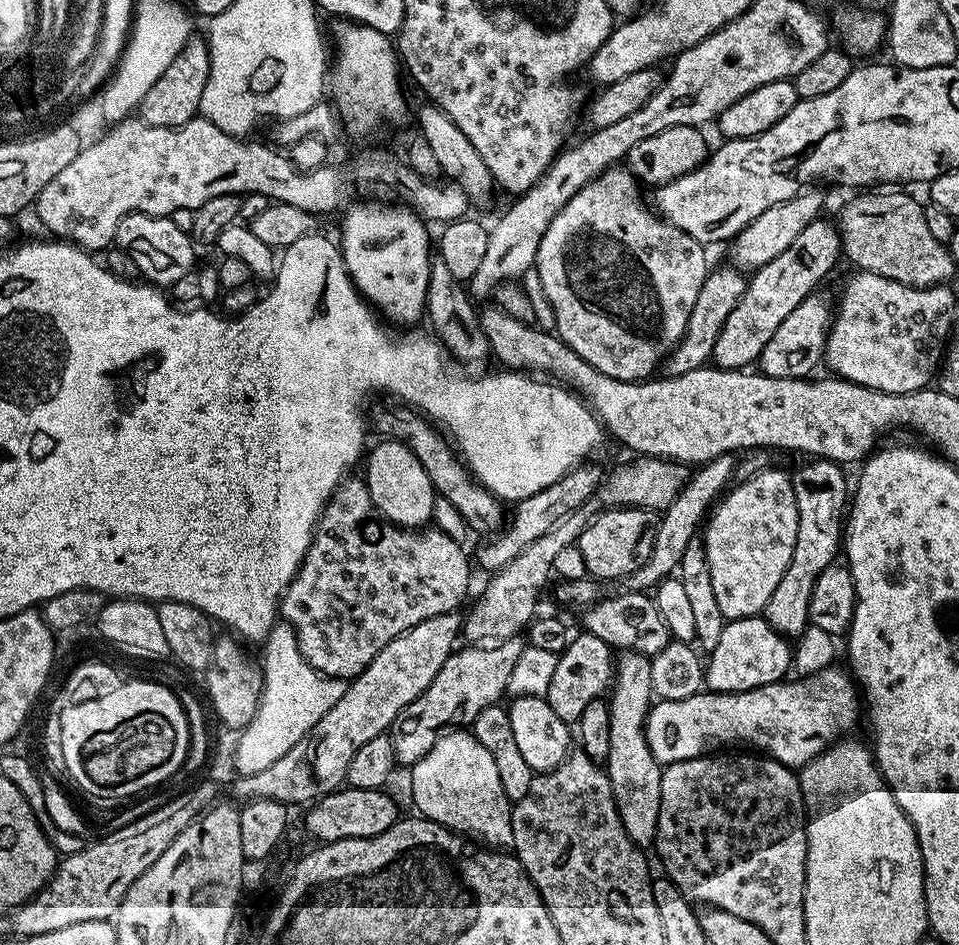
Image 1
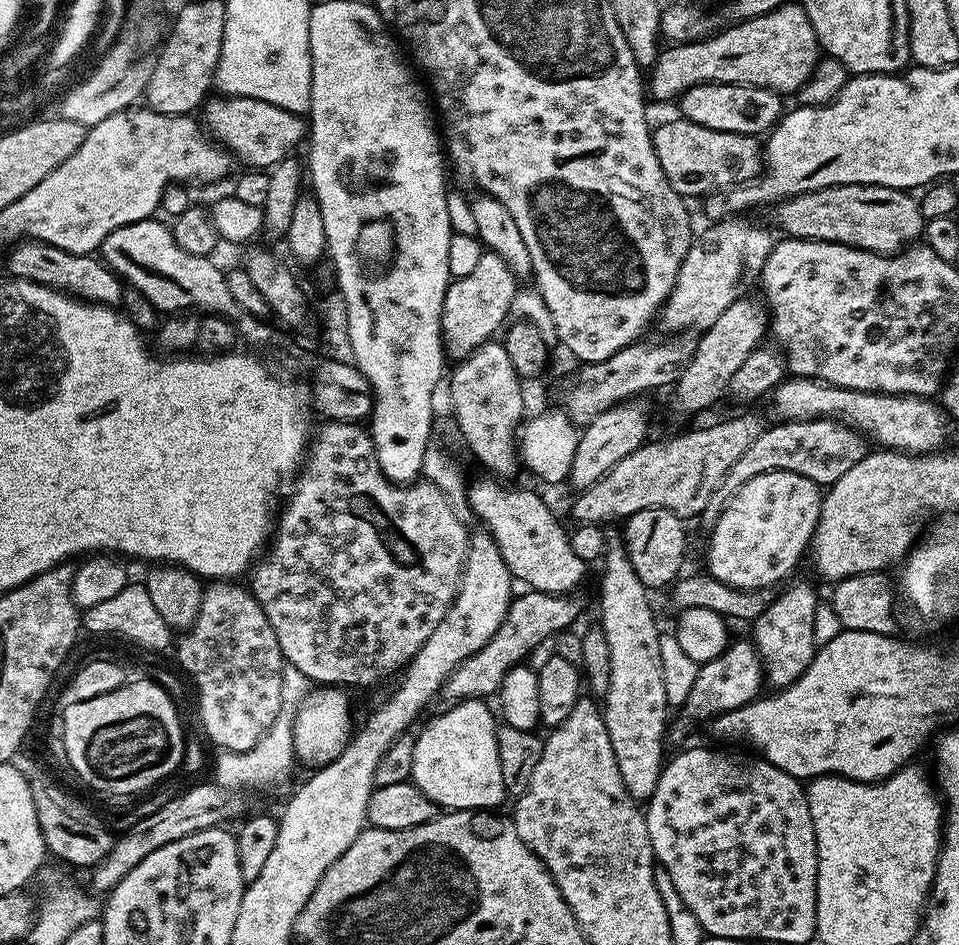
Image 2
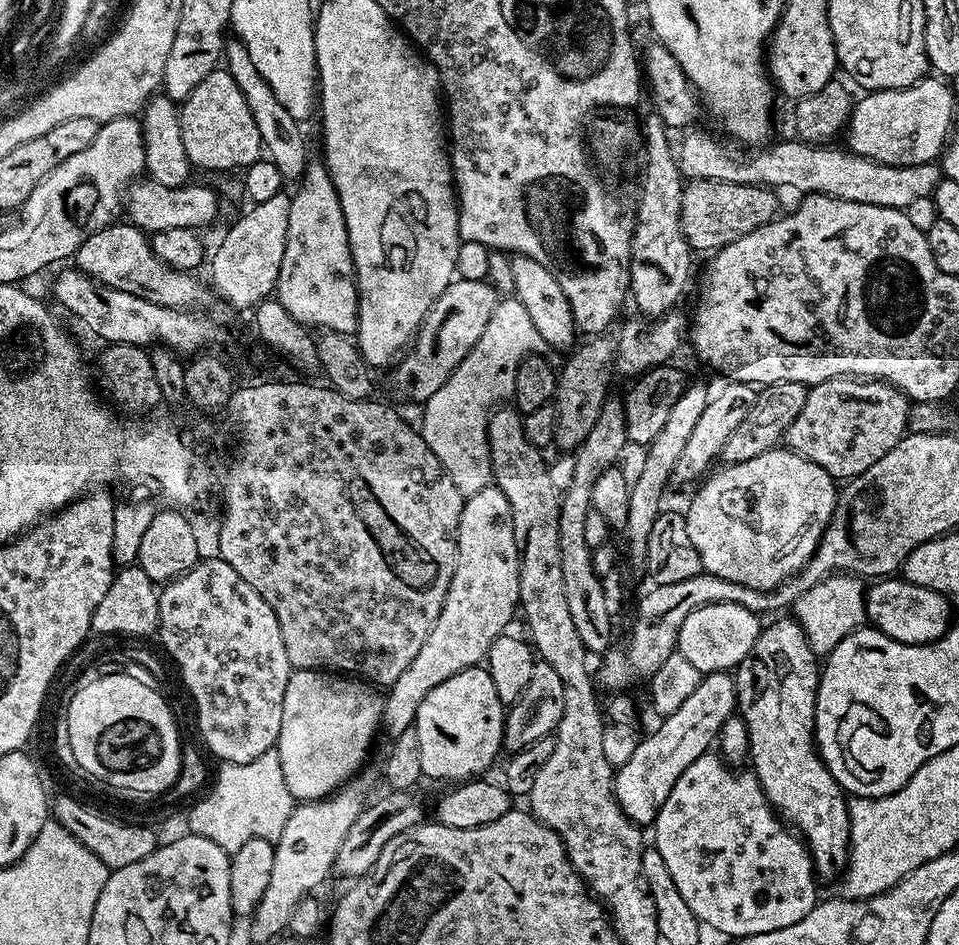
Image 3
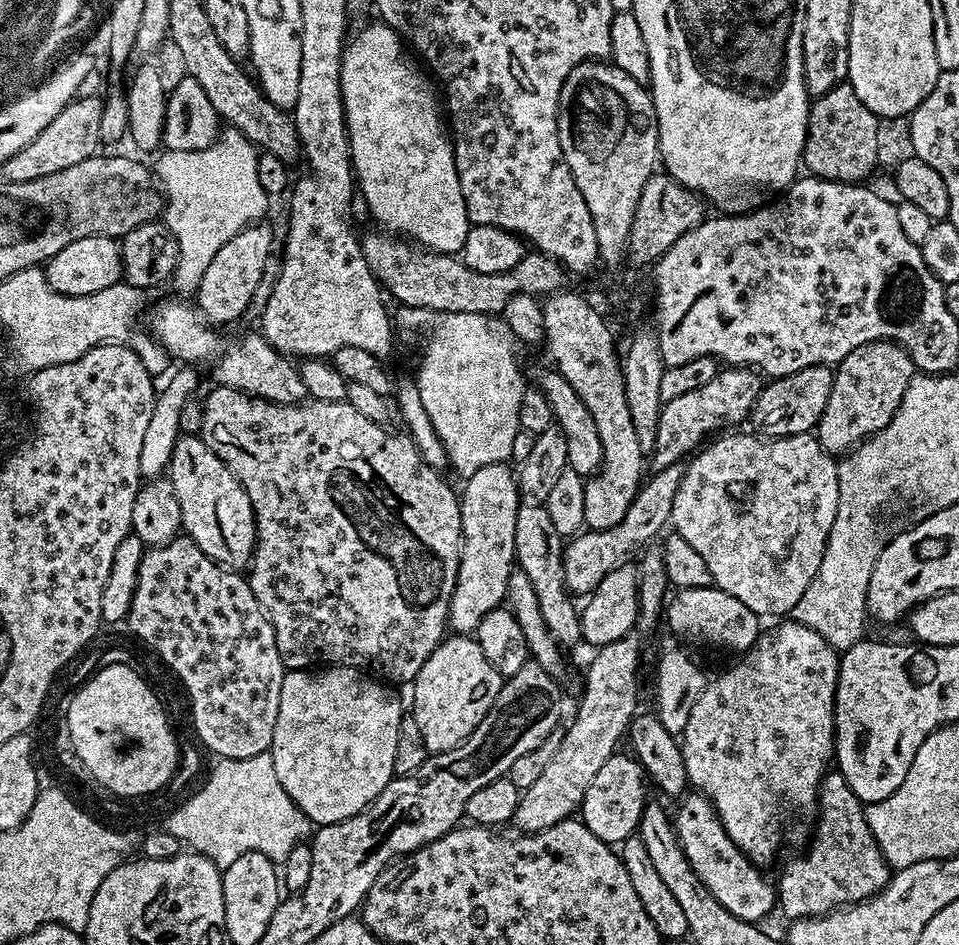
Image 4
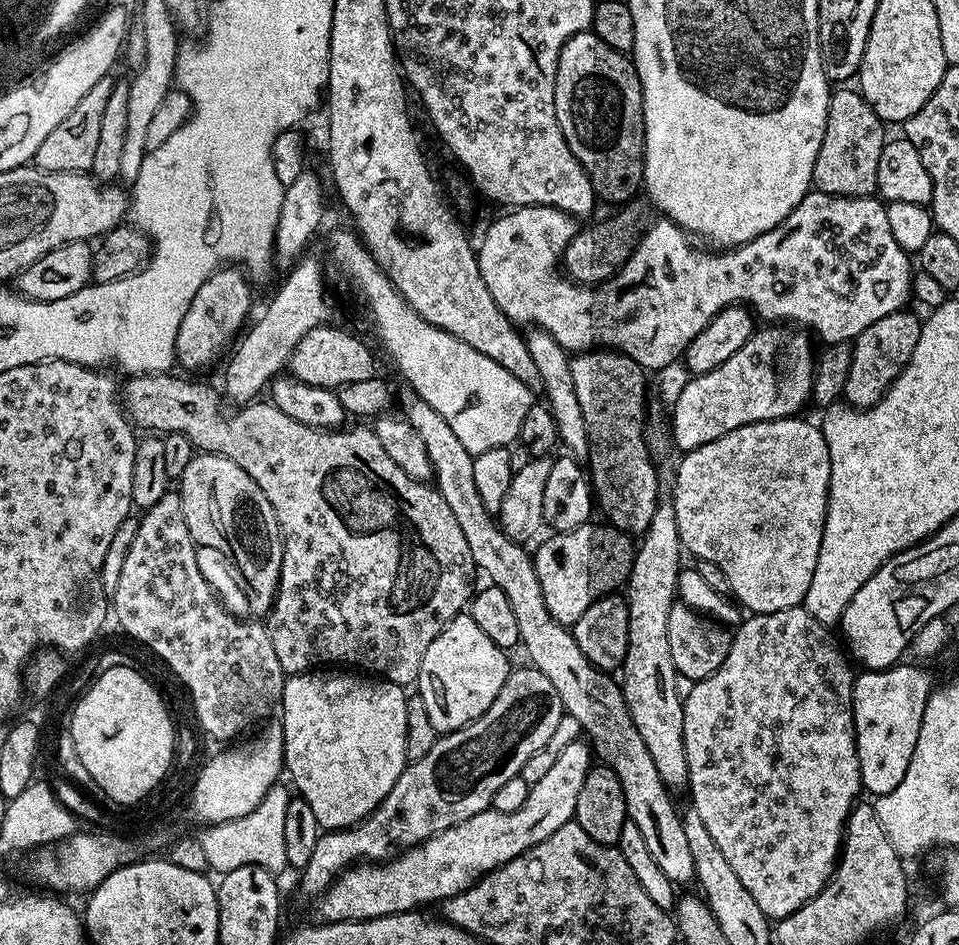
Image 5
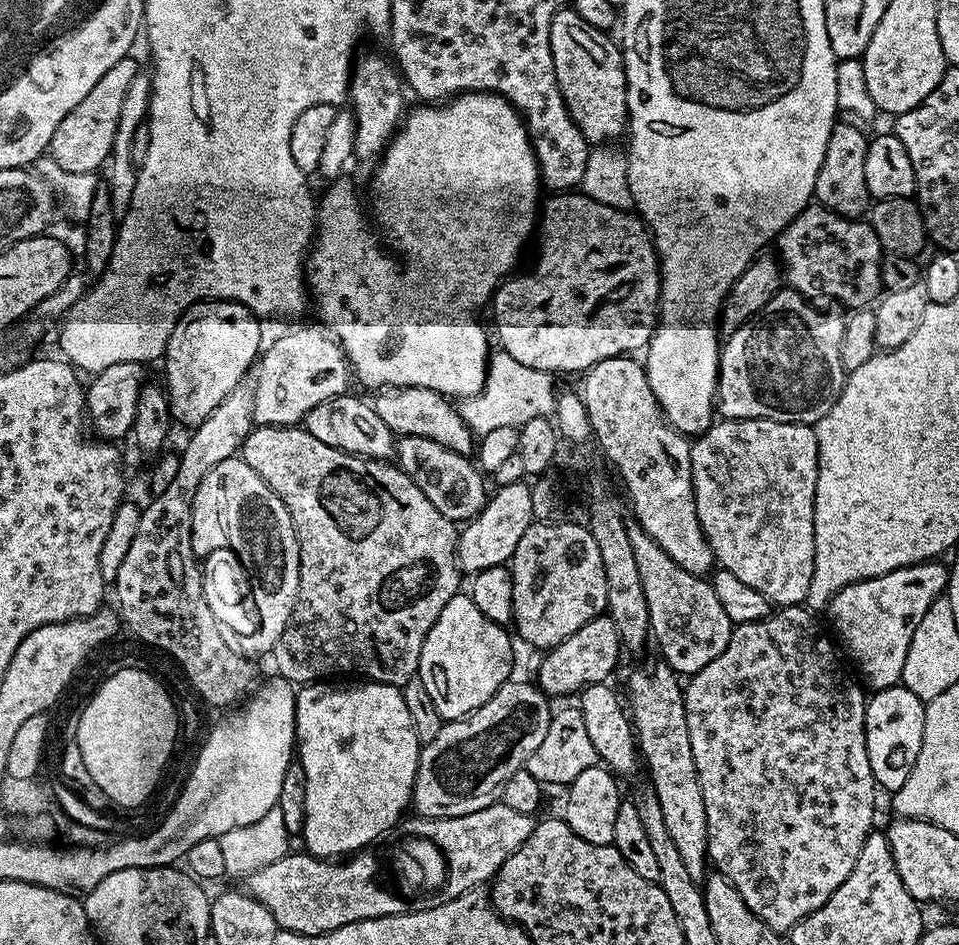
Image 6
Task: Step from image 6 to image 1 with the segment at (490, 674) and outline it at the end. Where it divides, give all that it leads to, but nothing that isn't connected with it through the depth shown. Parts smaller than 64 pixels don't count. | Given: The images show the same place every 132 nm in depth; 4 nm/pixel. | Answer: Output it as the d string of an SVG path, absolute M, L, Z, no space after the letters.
M445 731L432 749L411 765L410 772L412 800L423 819L433 820L435 824L469 837L477 836L472 838L485 840L480 842L496 850L511 845L512 804L502 790L502 778L498 778L498 766L494 766L490 750L486 750L471 731Z

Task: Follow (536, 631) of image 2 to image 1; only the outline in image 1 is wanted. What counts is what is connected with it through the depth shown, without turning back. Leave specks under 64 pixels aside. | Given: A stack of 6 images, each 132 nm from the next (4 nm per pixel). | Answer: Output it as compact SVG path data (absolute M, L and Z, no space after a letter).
M512 637L495 646L464 646L462 650L453 651L432 684L393 721L388 735L392 739L397 763L402 766L416 764L439 739L439 731L449 726L471 725L483 709L499 703L500 696L507 693L510 676L525 647L521 637Z

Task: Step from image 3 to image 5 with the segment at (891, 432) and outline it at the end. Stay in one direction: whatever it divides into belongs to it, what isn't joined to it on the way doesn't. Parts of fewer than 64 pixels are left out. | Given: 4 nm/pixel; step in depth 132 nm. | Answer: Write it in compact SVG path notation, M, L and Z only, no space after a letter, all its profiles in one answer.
M908 311L886 314L886 318L878 318L878 322L866 326L866 330L856 336L852 344L850 378L846 378L843 395L851 407L861 410L874 407L910 362L910 354L914 354L914 346L918 346L922 320Z

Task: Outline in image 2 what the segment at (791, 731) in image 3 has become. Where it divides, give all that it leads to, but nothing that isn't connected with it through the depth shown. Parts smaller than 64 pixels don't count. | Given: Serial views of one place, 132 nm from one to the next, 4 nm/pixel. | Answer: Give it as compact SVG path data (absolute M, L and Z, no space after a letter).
M792 584L780 597L773 599L766 611L764 611L757 620L751 621L752 636L751 643L755 644L756 652L760 656L760 666L762 676L765 681L768 680L773 685L773 689L788 688L798 678L802 678L802 674L810 666L810 662L816 657L818 645L814 638L814 614L818 607L818 599L816 600L816 592L808 584Z

